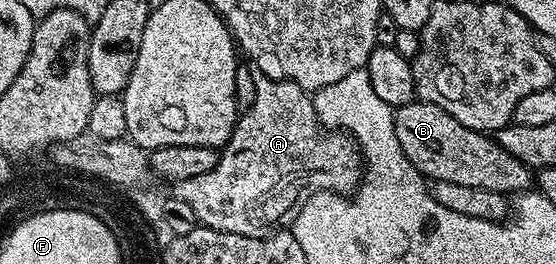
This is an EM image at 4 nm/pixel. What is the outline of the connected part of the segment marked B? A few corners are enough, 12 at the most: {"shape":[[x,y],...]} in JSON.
{"shape":[[438,104],[395,107],[425,179],[515,196],[528,165]]}

